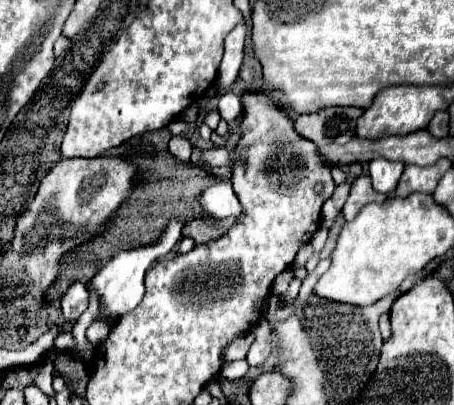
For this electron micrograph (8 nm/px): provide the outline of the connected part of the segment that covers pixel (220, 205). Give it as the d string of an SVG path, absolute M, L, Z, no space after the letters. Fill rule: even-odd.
M220 179L218 183L206 187L200 193L198 203L202 207L202 213L210 219L226 219L230 215L236 217L242 211L230 179Z

